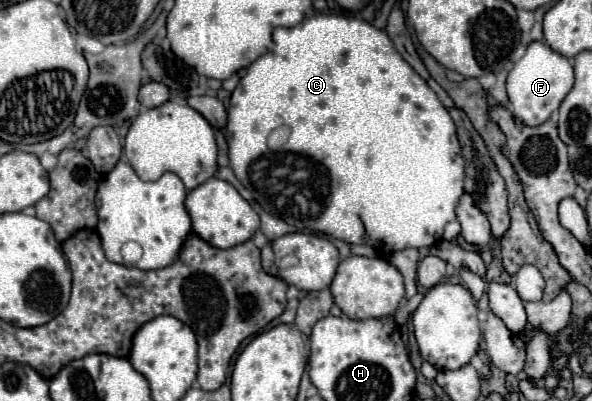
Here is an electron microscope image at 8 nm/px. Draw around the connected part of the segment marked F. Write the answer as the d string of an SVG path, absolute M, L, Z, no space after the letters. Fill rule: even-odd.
M532 42L526 54L514 64L508 74L508 100L512 106L512 114L522 120L526 126L544 124L554 110L558 110L560 102L566 98L574 84L574 70L566 56L554 52L544 42Z

